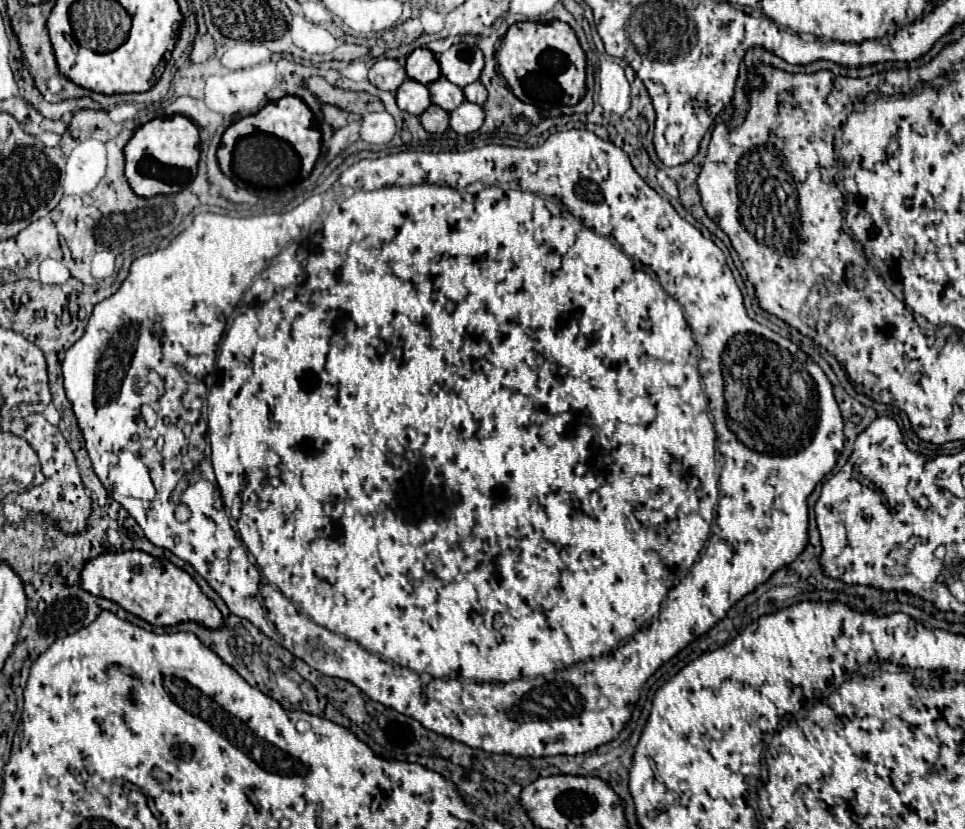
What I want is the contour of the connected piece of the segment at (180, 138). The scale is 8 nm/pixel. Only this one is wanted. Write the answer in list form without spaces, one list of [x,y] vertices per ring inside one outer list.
[[[183,115],[153,119],[133,133],[123,153],[125,153],[125,177],[135,195],[149,199],[153,195],[181,193],[197,173],[199,131],[191,123],[191,119]]]

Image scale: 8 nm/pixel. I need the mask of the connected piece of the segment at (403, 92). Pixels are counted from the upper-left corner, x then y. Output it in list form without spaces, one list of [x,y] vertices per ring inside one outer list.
[[[407,79],[401,83],[401,87],[395,93],[397,105],[401,111],[407,111],[411,115],[421,115],[429,105],[429,89],[423,83],[417,83],[413,79]]]

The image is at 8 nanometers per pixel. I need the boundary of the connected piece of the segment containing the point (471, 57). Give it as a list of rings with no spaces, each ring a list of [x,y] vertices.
[[[459,43],[441,53],[439,67],[445,79],[463,89],[465,85],[479,79],[479,73],[483,69],[483,53],[477,47]]]

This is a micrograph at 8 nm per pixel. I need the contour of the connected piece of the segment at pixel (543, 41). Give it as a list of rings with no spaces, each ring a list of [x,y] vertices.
[[[521,21],[511,25],[497,51],[497,63],[513,95],[523,103],[535,105],[539,111],[549,111],[559,105],[577,105],[585,97],[585,53],[575,37],[575,31],[563,21]]]

